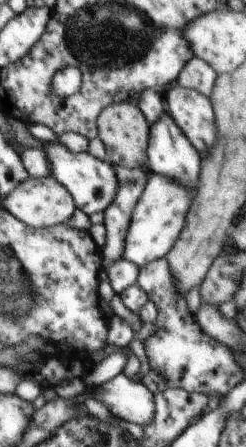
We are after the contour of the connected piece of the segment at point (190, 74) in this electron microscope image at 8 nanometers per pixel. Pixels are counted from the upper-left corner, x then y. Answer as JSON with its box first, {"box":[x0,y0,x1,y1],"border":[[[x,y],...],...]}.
{"box":[174,57,217,97],"border":[[[193,57],[181,68],[174,84],[182,88],[197,90],[205,97],[208,97],[212,92],[217,76],[216,71],[206,61]]]}

